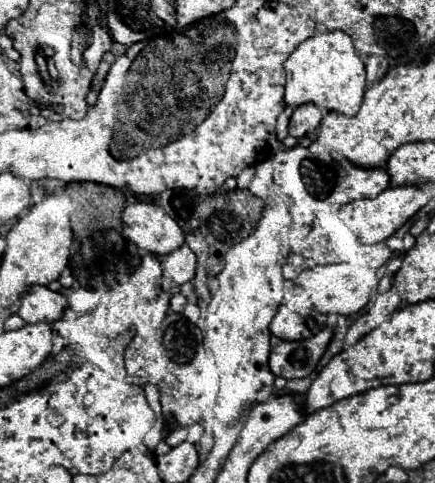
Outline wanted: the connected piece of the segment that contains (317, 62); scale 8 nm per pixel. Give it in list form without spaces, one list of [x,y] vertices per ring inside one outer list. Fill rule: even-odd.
[[[341,29],[315,33],[313,37],[305,39],[287,59],[285,73],[285,103],[291,107],[313,101],[323,109],[355,115],[359,111],[359,105],[363,103],[363,93],[367,85],[365,57],[355,51],[351,37]]]

